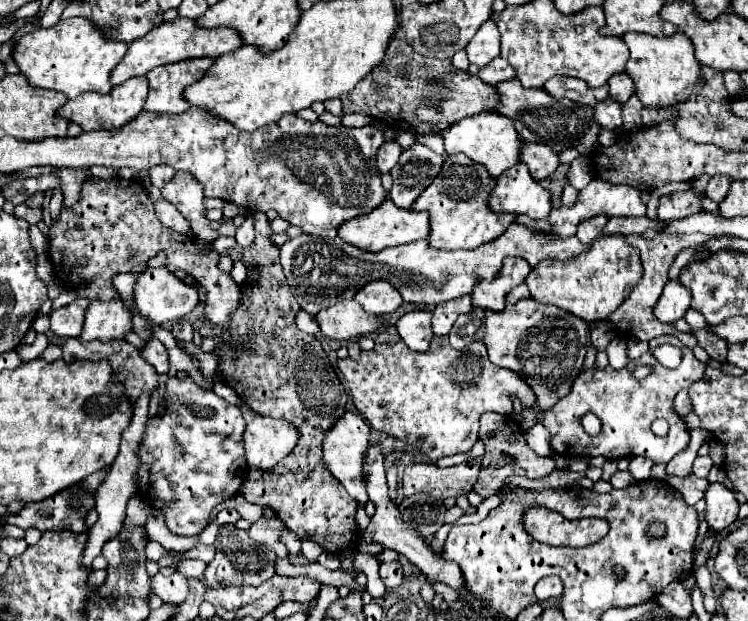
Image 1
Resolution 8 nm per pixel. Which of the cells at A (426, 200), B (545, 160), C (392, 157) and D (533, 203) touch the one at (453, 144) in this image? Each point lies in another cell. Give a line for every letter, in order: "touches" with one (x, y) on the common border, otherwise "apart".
A: touches (475, 162)
B: touches (518, 152)
C: apart
D: touches (507, 169)

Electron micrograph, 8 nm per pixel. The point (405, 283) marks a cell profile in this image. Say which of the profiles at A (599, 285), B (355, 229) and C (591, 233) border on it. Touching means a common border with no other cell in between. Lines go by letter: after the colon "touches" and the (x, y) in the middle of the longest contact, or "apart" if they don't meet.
A: touches (564, 262)
B: touches (377, 251)
C: touches (581, 240)

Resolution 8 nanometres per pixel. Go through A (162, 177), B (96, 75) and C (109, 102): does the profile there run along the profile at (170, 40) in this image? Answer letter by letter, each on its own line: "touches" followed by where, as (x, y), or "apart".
A: apart
B: touches (116, 65)
C: touches (128, 79)

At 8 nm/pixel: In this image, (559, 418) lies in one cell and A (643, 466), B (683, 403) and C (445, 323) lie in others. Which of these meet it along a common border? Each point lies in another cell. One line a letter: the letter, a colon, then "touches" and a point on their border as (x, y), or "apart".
A: touches (645, 457)
B: touches (673, 402)
C: apart

